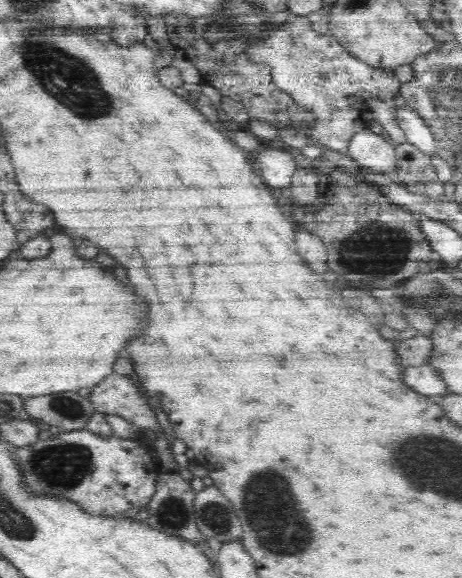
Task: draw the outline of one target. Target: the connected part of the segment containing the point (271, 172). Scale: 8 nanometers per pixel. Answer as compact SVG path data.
M274 148L258 150L258 164L264 182L274 188L289 186L297 166L292 154Z

